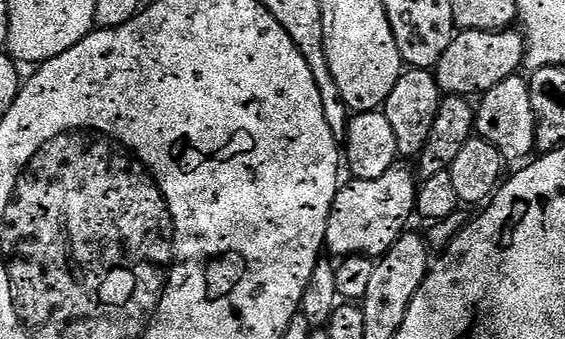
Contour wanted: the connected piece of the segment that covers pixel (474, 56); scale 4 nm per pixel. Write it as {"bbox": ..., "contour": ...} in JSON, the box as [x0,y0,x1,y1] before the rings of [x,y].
{"bbox":[435,30,527,98],"contour":[[[517,30],[458,31],[435,69],[437,85],[441,87],[442,93],[473,98],[473,95],[476,97],[499,86],[499,82],[503,82],[508,76],[518,75],[519,69],[525,62],[527,40],[522,33],[520,36],[513,31]]]}

